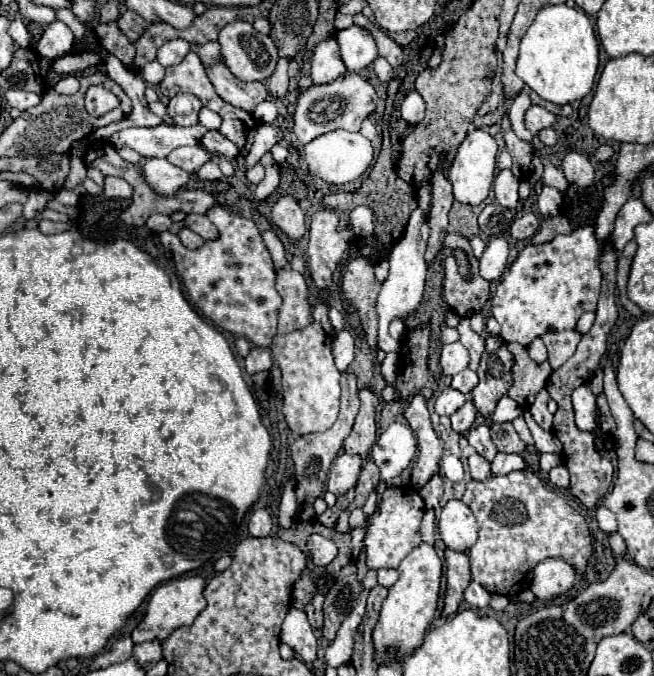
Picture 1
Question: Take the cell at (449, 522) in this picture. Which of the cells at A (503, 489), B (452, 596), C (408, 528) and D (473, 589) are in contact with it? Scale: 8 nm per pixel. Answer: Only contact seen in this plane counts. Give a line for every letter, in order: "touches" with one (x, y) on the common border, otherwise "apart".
A: touches (476, 522)
B: touches (456, 550)
C: apart
D: apart

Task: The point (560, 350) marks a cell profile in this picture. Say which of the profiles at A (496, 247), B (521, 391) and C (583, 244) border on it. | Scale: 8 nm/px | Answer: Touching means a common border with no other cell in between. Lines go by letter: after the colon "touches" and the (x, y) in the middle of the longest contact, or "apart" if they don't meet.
A: apart
B: touches (550, 365)
C: touches (557, 330)

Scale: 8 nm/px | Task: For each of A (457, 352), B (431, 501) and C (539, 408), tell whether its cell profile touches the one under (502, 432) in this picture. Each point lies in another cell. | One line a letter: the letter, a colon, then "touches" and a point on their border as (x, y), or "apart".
A: apart
B: apart
C: apart

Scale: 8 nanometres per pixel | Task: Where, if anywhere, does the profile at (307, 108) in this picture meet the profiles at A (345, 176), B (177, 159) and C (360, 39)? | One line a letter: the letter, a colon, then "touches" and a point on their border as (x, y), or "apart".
A: touches (330, 131)
B: apart
C: touches (355, 72)

